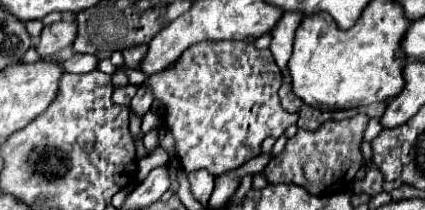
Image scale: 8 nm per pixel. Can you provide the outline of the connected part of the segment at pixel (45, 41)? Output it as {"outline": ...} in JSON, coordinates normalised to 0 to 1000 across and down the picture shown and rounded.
{"outline":[[[144,95],[120,124],[106,124],[87,210],[82,210],[87,257],[96,276],[111,276],[111,267],[129,257],[134,238],[158,229],[176,190],[176,152],[181,152],[176,95]]]}

